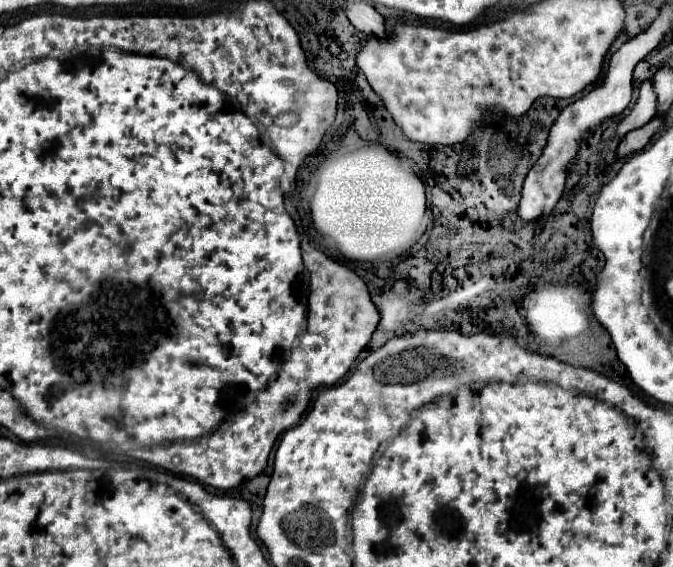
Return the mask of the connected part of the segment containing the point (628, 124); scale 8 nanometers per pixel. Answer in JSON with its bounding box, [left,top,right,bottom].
[616,80,656,138]

